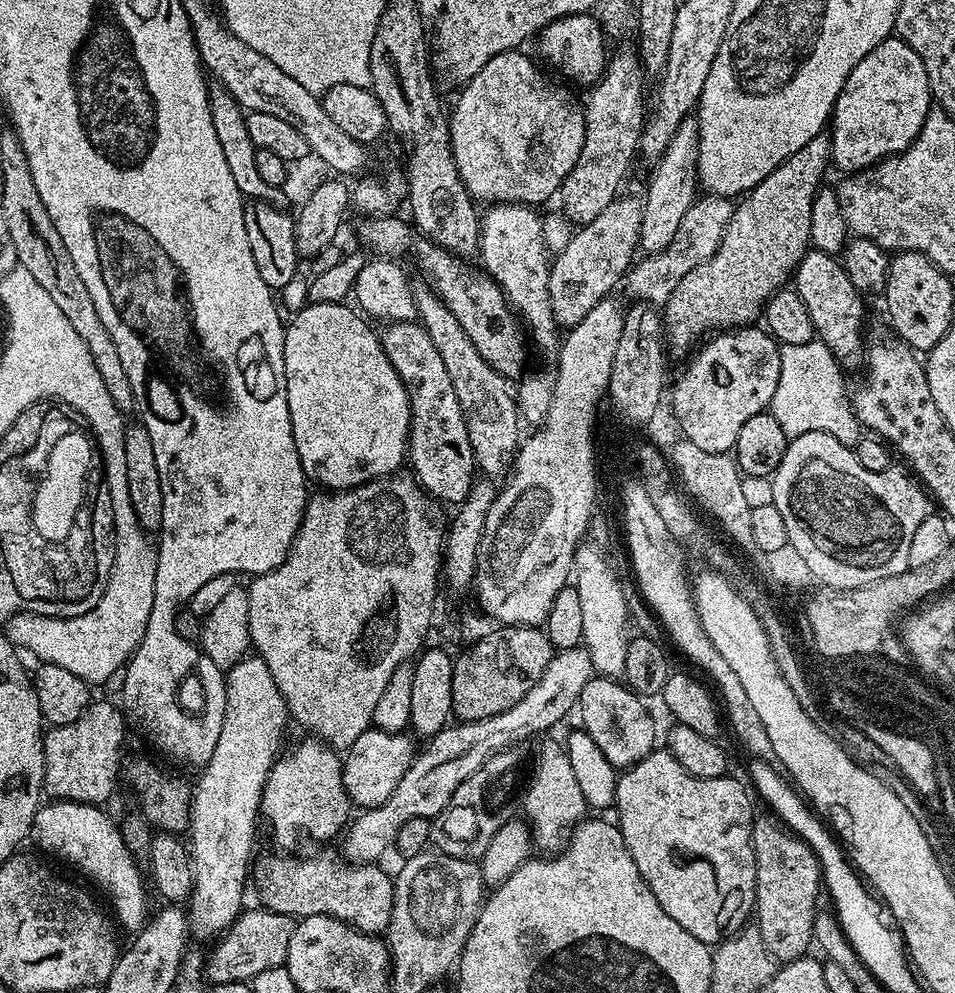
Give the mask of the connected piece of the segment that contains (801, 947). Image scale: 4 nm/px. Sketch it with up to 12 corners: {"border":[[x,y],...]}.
{"border":[[768,816],[750,825],[754,926],[773,960],[813,947],[822,869]]}

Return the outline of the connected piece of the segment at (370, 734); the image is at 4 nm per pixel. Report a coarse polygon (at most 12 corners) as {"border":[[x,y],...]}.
{"border":[[375,726],[342,756],[357,809],[382,806],[414,759],[404,732]]}

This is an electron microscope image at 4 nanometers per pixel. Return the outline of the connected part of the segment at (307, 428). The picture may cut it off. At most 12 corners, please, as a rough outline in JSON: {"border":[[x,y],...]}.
{"border":[[355,307],[284,330],[305,477],[399,473],[408,391]]}

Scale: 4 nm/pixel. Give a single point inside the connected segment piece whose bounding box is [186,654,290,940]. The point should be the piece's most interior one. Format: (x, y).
(220, 834)

